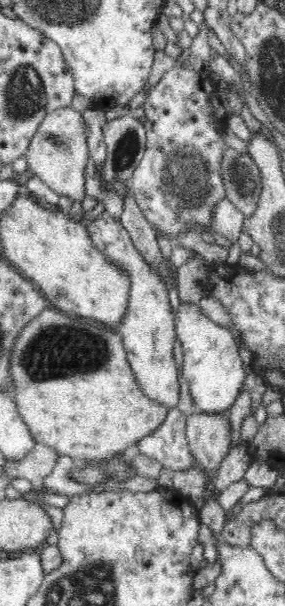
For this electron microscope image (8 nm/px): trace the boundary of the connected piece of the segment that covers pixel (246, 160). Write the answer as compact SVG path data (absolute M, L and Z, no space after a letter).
M226 145L221 166L226 197L244 215L252 215L261 189L260 170L256 162L250 154L239 153Z

